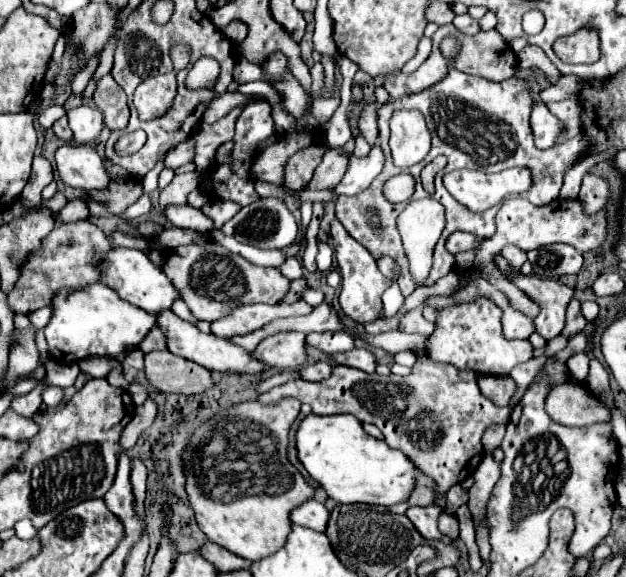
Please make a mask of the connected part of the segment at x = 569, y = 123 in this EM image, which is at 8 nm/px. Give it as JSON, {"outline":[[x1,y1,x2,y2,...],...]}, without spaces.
{"outline":[[568,98,568,100,562,100,562,102,552,102,552,104,548,104,548,110,564,124,564,128,568,128,568,132,564,132,564,136,560,136,560,140,556,140,554,146,558,146,564,140,580,134,580,112,582,112,582,108,580,108,576,98]]}

